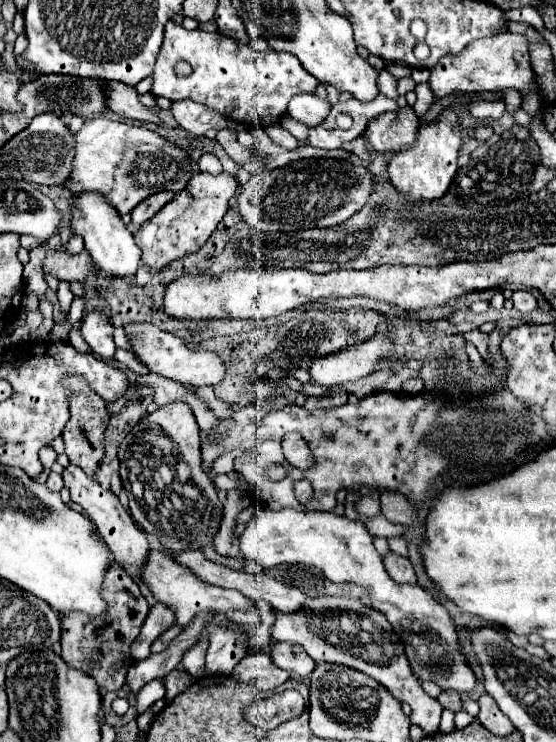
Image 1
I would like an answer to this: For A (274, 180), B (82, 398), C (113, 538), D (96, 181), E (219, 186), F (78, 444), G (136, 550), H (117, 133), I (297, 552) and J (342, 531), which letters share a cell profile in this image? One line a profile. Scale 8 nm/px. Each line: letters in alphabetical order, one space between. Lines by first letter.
A
B F
C G
D H
E
I J

